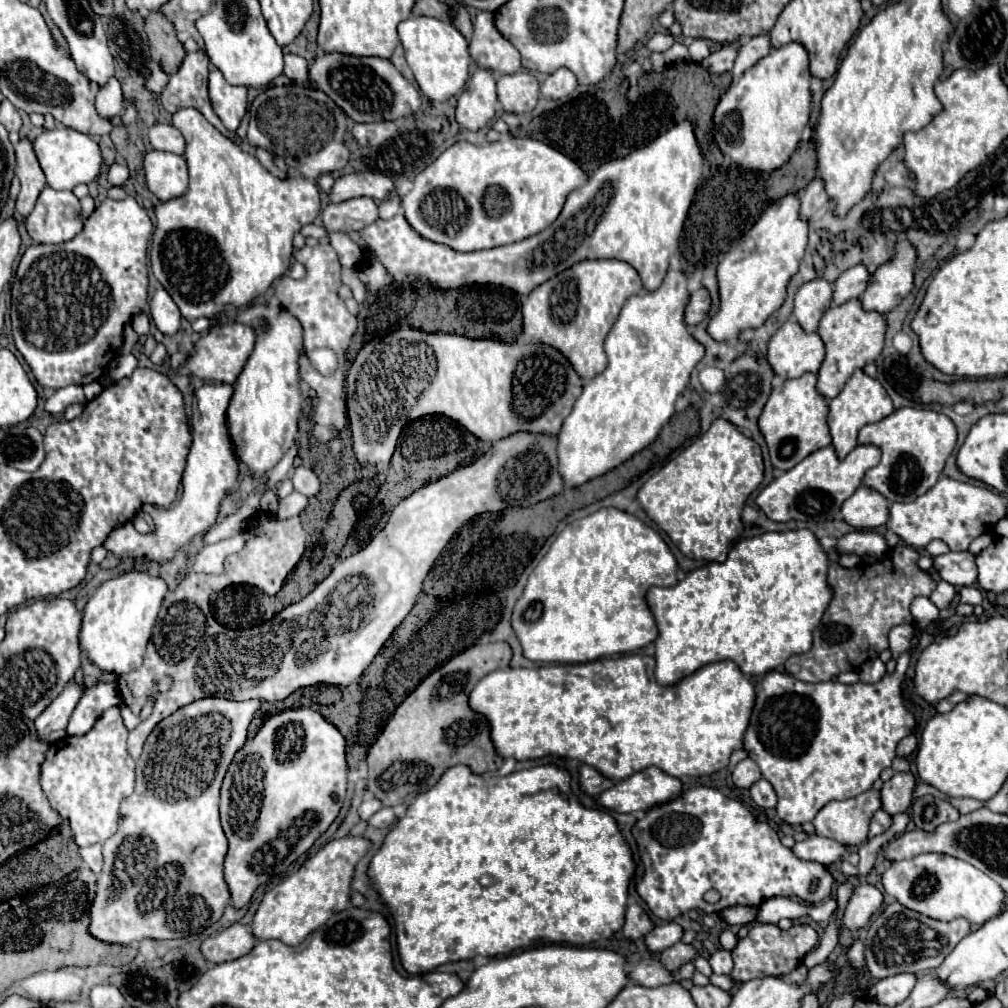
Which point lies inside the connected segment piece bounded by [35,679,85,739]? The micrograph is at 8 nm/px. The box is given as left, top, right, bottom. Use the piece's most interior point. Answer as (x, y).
(57, 714)

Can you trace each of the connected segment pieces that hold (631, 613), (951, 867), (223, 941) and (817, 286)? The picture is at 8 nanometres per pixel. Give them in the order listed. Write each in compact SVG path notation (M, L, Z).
M605 507L599 509L583 519L577 519L573 523L569 523L561 535L555 538L555 543L552 543L549 551L545 554L529 575L527 585L525 585L523 595L519 597L519 601L513 607L513 615L511 615L511 625L513 631L523 647L523 657L531 659L531 661L541 661L541 663L587 663L587 661L595 661L601 657L609 657L609 655L619 655L619 653L633 653L649 643L653 643L653 639L657 637L657 627L655 627L655 619L651 615L651 611L645 605L645 593L651 585L659 585L659 587L673 587L677 583L677 561L673 557L673 553L669 551L667 543L663 541L663 537L647 527L643 521L639 521L637 517L623 513L619 509L613 507Z
M923 853L909 861L893 861L893 865L883 873L883 887L907 909L937 921L953 921L963 917L971 923L973 929L1001 915L1005 903L1003 889L983 871L971 863L953 859L951 855L937 853Z
M235 923L219 935L205 939L201 943L201 953L211 963L225 963L247 955L253 949L253 945L255 937L251 935L251 931L245 925Z
M813 279L797 291L793 315L797 323L803 327L803 331L813 333L817 331L817 323L829 305L831 305L831 285L825 279Z

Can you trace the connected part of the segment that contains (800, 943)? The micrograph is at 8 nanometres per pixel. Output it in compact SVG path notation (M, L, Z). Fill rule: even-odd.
M755 923L749 929L749 935L745 939L739 939L737 947L731 951L735 967L733 967L729 977L737 985L741 985L745 981L751 981L757 977L791 973L803 961L803 957L817 947L817 943L819 943L817 931L811 925L793 925L791 929L781 929L779 925Z

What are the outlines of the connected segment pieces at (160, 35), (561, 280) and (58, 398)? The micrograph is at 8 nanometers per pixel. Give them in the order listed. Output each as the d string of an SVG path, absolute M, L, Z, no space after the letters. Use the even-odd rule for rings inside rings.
M151 11L145 17L145 33L149 37L151 57L157 63L161 63L167 75L177 71L177 67L181 65L181 59L185 57L185 49L175 35L173 23L167 21L161 11Z
M617 259L579 261L523 297L523 339L557 347L573 363L575 371L589 379L607 367L603 341L617 321L625 299L639 293L643 293L643 283L629 263Z
M69 385L69 387L63 387L63 389L57 389L55 395L51 399L47 399L45 403L45 411L53 413L53 415L59 415L63 413L68 406L79 403L83 399L83 389L79 385Z

